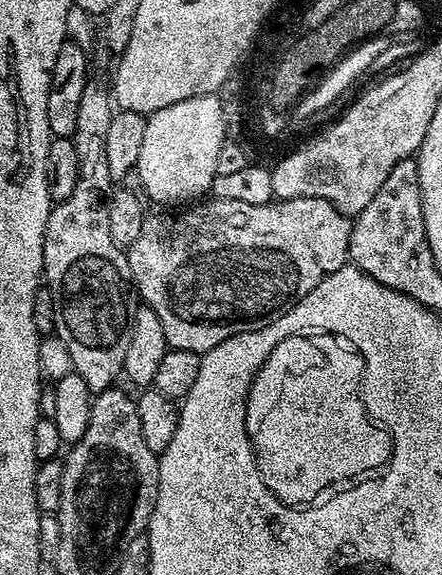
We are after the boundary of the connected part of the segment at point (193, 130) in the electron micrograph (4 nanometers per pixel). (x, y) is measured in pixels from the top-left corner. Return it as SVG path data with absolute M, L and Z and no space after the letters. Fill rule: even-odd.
M216 94L188 98L148 116L144 127L142 148L139 151L139 161L135 168L140 174L144 194L147 197L149 195L157 203L181 203L177 205L200 200L203 194L206 196L212 190L214 177L217 174L216 158L219 157L219 149L226 139L222 103Z

